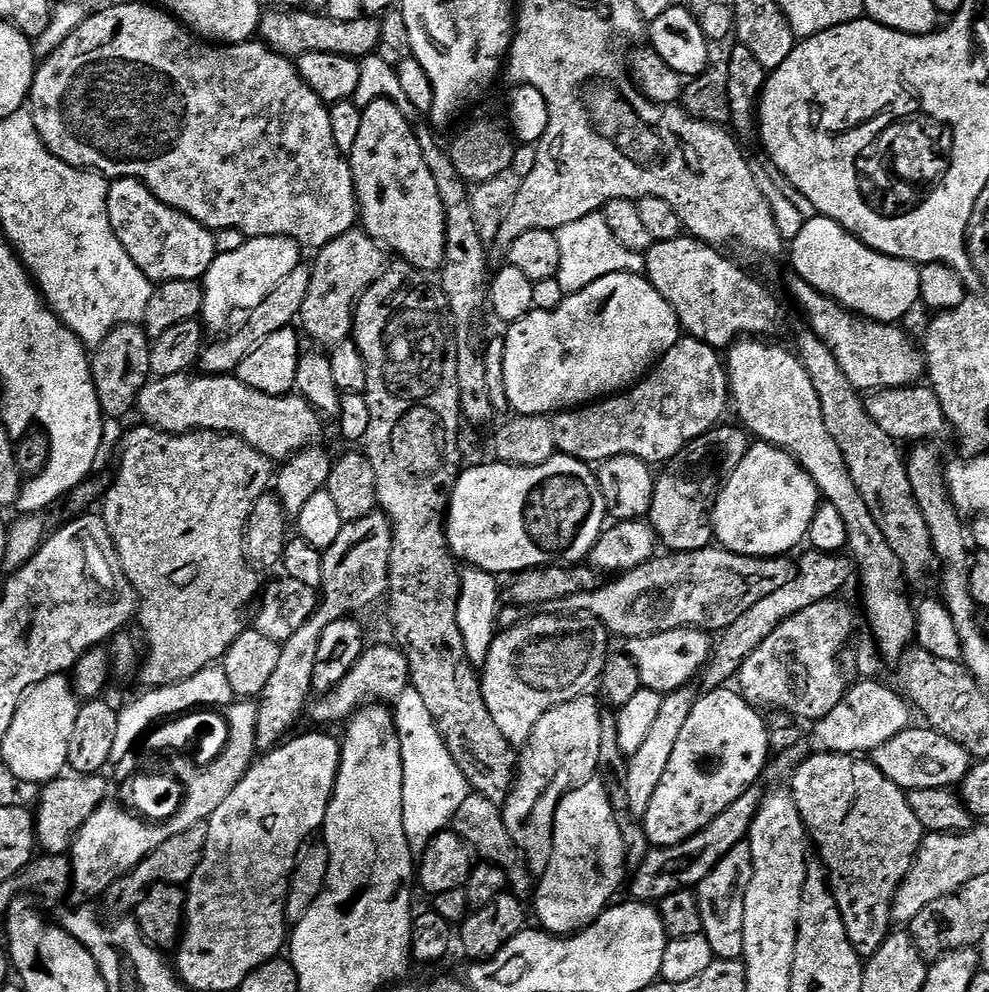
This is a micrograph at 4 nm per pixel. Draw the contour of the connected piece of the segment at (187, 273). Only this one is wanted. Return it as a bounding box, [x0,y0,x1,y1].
[108,178,216,285]

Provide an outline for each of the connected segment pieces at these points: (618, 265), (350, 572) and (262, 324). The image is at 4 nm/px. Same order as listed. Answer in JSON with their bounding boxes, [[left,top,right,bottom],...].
[[556,212,644,294],[256,510,391,741],[198,262,311,374]]

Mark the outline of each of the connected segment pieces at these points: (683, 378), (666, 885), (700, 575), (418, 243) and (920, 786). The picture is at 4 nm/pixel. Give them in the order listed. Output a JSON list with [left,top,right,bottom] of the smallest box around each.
[[551,335,729,466],[630,790,761,902],[578,546,790,640],[350,98,444,274],[874,726,970,792]]

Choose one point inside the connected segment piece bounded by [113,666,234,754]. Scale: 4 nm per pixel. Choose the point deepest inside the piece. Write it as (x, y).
(209, 687)

